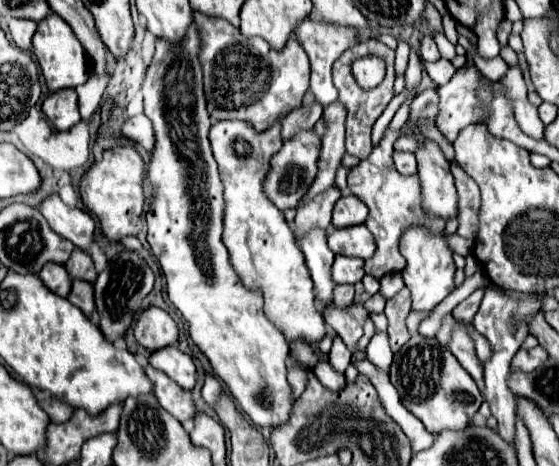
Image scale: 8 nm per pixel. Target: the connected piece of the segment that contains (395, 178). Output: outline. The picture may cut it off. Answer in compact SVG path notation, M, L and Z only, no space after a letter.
M386 128L380 144L374 146L370 156L348 172L348 188L350 188L350 192L354 196L358 196L370 208L370 214L368 214L364 224L372 232L372 236L376 240L376 252L374 252L372 258L366 260L364 270L366 270L366 274L372 274L374 278L382 278L388 272L402 272L404 270L406 262L404 262L404 256L398 250L398 244L400 244L400 238L402 238L406 228L424 226L424 228L430 228L436 234L438 232L442 234L446 225L442 218L426 216L422 212L418 176L402 176L394 168L394 162L392 162L392 150L394 148L392 146L394 146L394 140L398 136L402 136L402 134L404 134L404 128L402 128L402 132L392 132L390 128Z

